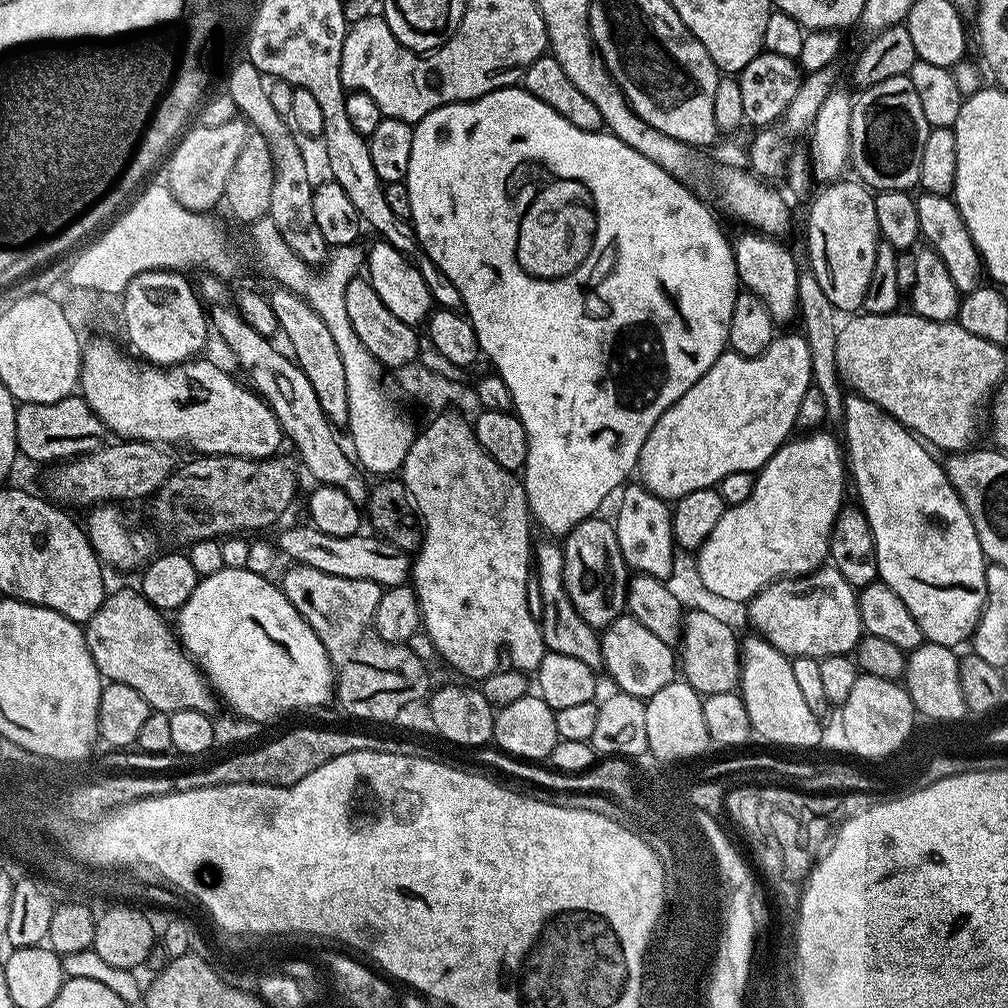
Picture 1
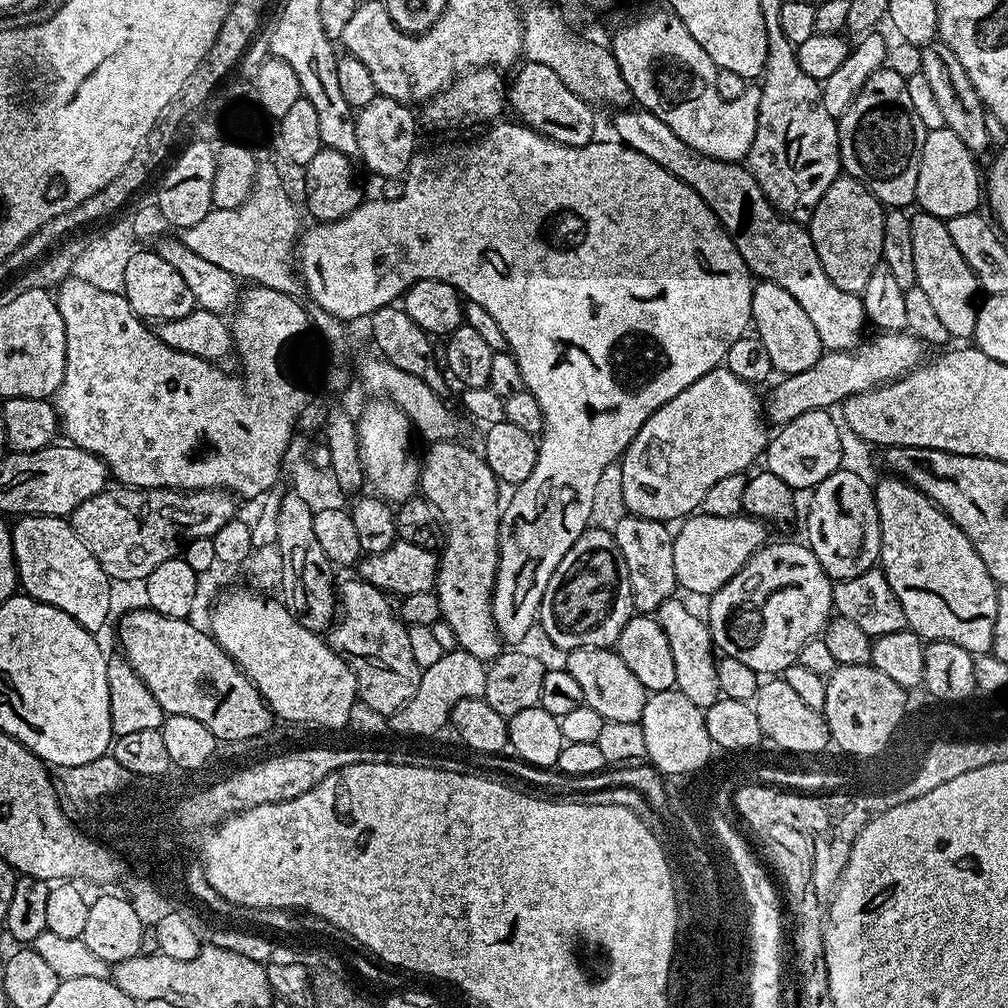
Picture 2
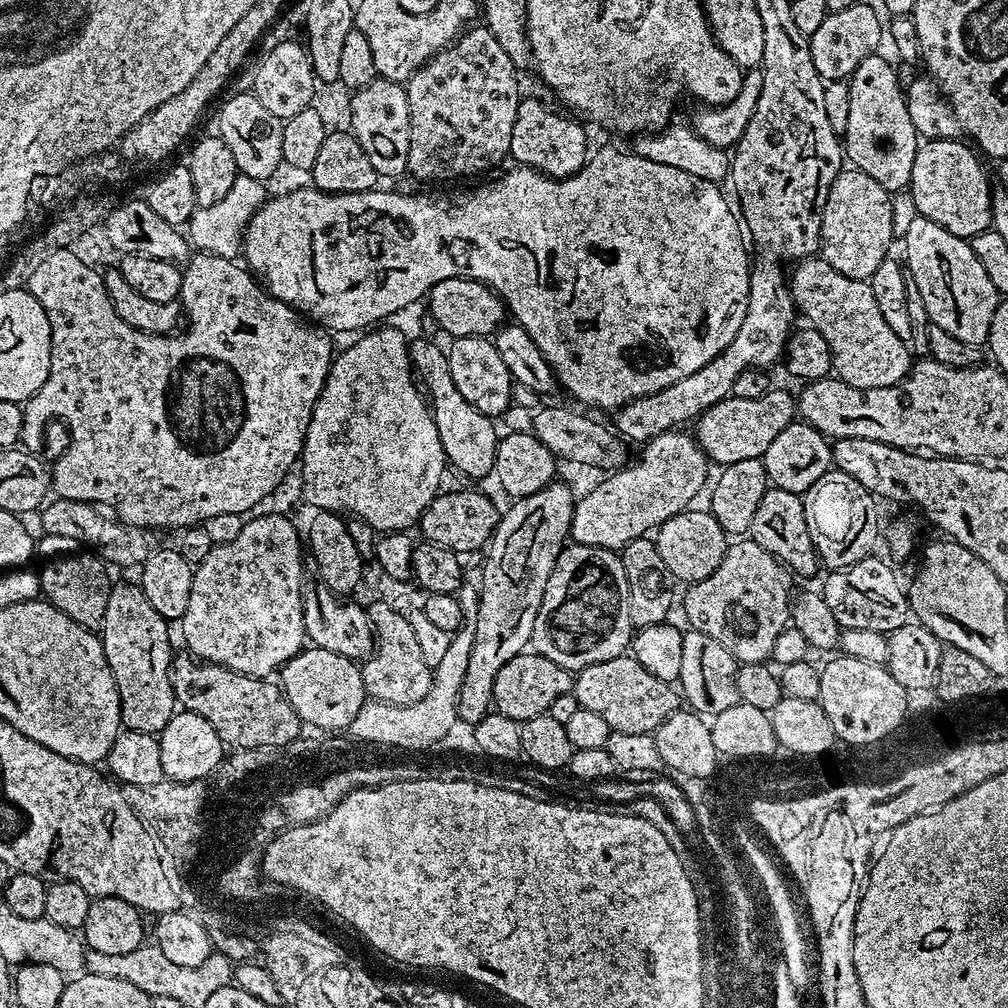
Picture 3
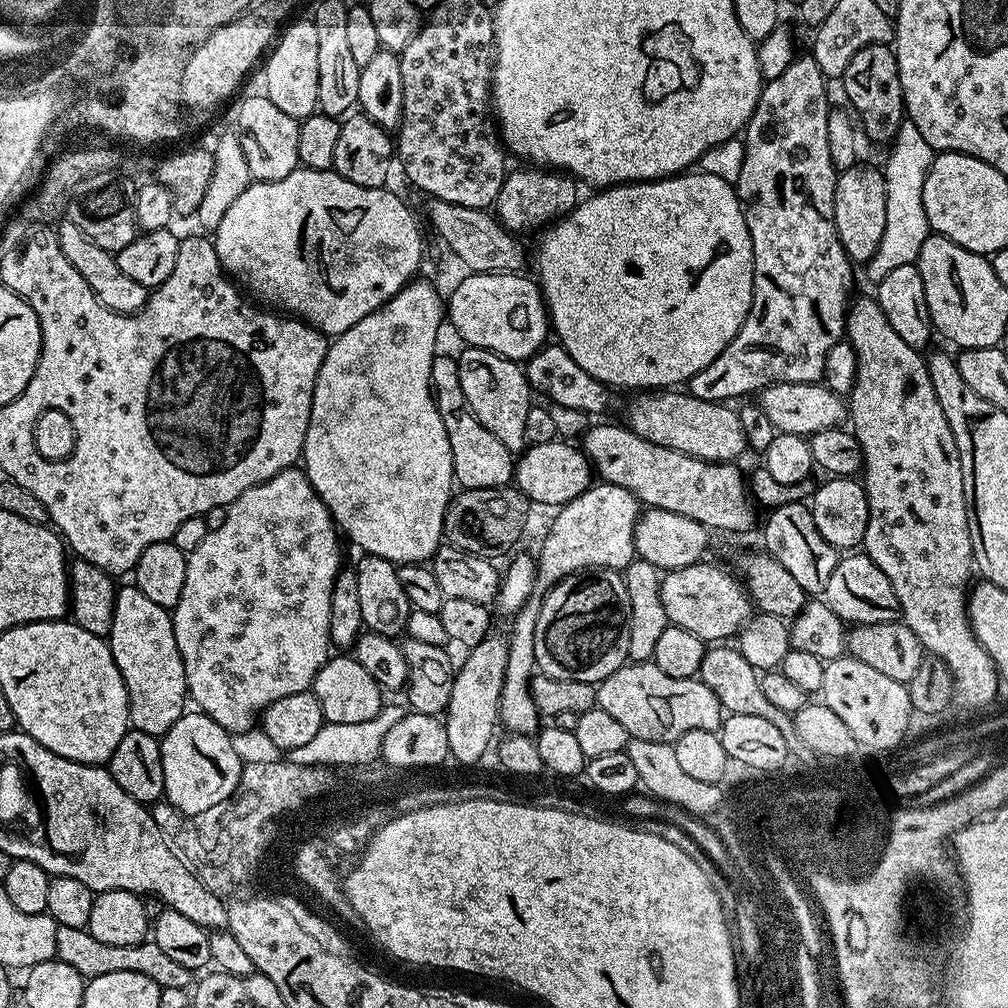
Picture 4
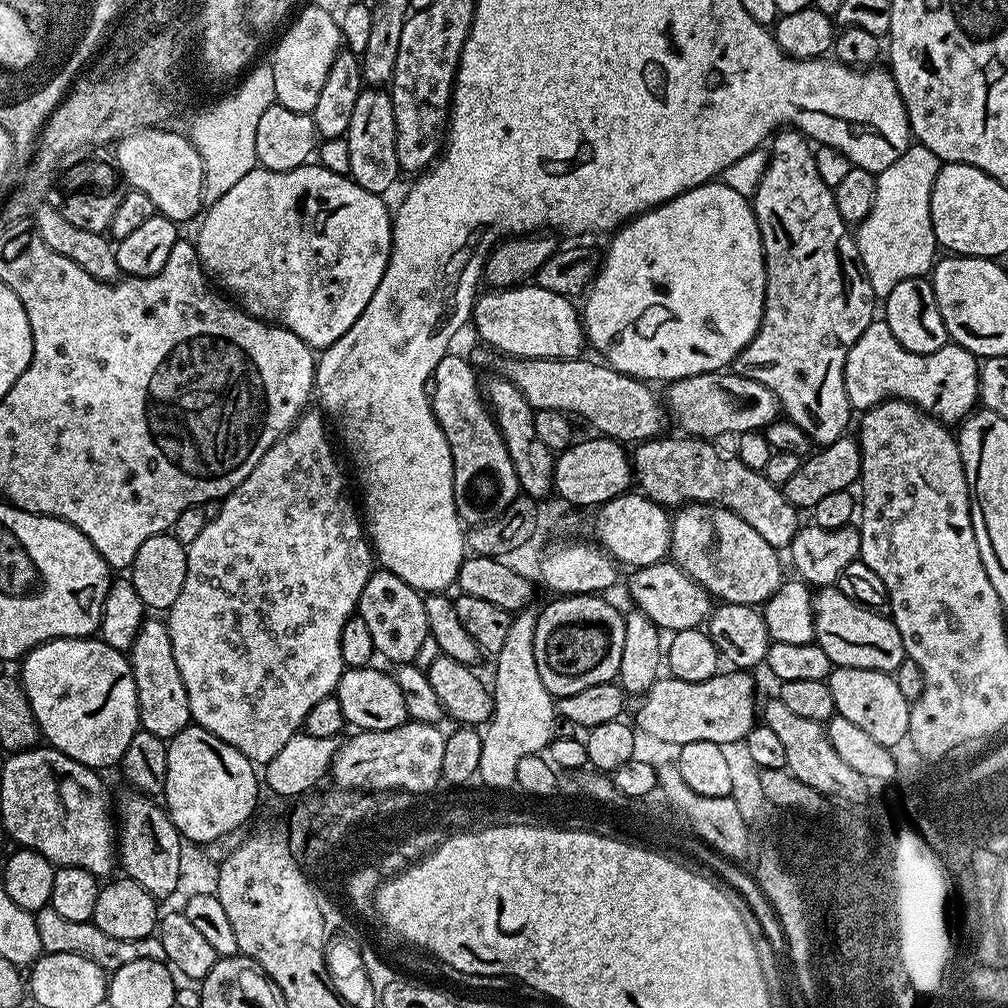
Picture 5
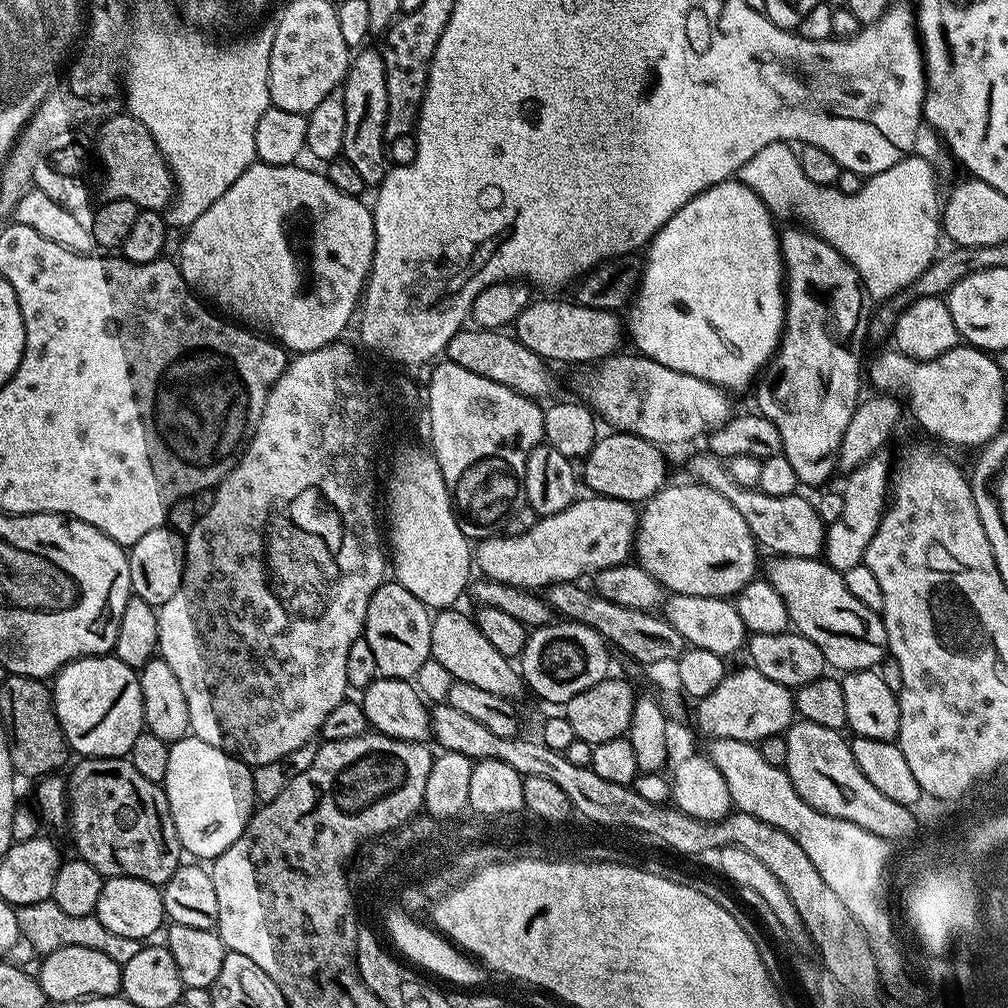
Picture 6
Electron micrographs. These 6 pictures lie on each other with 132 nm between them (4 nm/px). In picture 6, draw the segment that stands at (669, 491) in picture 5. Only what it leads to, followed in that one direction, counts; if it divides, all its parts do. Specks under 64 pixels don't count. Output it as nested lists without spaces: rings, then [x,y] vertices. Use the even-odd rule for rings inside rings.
[[[711,454],[705,456],[696,456],[692,460],[692,472],[697,481],[705,484],[706,487],[712,488],[718,494],[722,494],[734,506],[734,510],[738,510],[738,514],[742,514],[742,518],[746,518],[746,526],[750,526],[752,537],[756,539],[757,545],[761,549],[769,548],[777,557],[797,556],[798,558],[814,559],[824,551],[824,537],[826,535],[826,525],[822,522],[822,518],[818,518],[818,510],[815,503],[811,499],[807,500],[803,494],[794,496],[783,496],[782,498],[774,498],[770,494],[762,494],[754,488],[743,488],[738,486],[738,482],[734,482],[734,478],[730,478],[727,467],[722,463],[721,457]]]

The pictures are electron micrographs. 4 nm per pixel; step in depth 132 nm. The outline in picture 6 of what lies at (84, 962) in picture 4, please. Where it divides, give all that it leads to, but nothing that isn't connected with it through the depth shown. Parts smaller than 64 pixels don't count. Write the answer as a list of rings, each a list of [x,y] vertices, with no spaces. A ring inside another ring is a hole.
[[[51,899],[16,908],[16,917],[23,943],[28,943],[33,948],[31,951],[36,954],[47,954],[62,946],[90,946],[90,950],[102,950],[102,954],[114,958],[114,962],[122,966],[130,962],[130,958],[134,958],[134,954],[138,954],[142,946],[139,940],[122,938],[122,934],[106,930],[106,926],[102,926],[102,922],[94,914],[91,916],[66,914],[66,910],[61,910]]]

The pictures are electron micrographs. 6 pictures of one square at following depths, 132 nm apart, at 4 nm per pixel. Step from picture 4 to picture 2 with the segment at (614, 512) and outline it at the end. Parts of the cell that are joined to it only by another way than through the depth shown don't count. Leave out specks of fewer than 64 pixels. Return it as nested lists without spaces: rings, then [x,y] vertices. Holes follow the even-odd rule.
[[[721,366],[710,370],[698,378],[698,382],[686,386],[682,394],[670,398],[670,402],[654,410],[622,457],[622,490],[625,492],[627,511],[651,520],[679,521],[693,515],[703,505],[706,490],[710,490],[718,478],[747,473],[748,467],[759,456],[761,459],[765,455],[770,439],[769,425],[762,415],[762,400],[756,397],[756,392],[753,385],[730,374],[727,366]]]

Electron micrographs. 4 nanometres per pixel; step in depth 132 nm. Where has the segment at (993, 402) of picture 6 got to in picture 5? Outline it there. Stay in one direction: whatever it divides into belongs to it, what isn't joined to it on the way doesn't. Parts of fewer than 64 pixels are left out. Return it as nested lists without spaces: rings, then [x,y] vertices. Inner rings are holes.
[[[873,318],[870,326],[862,330],[862,335],[858,337],[858,342],[850,346],[846,354],[846,366],[844,367],[844,382],[846,384],[846,398],[850,406],[857,413],[863,414],[875,404],[880,404],[883,400],[905,400],[911,404],[916,404],[924,412],[928,412],[941,423],[954,424],[963,421],[975,407],[979,395],[979,361],[972,352],[966,351],[959,344],[951,342],[944,344],[930,354],[914,354],[906,350],[894,338],[894,330],[883,318]]]

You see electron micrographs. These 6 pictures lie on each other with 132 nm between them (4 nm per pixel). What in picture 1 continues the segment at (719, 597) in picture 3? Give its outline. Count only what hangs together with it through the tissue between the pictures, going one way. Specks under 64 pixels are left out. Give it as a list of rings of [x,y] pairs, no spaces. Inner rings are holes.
[[[817,567],[811,574],[773,579],[747,601],[748,616],[760,631],[757,633],[786,657],[842,656],[851,653],[860,640],[862,629],[856,605],[857,589],[842,578],[837,568],[824,567]]]

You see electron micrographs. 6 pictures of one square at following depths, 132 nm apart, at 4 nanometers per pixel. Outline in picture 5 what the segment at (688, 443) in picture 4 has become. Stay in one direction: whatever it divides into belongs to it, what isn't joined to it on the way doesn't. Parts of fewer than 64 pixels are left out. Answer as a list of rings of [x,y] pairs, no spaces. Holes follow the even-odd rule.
[[[508,358],[503,361],[505,364],[502,374],[510,382],[514,382],[518,390],[522,390],[526,402],[534,410],[549,408],[573,417],[581,416],[586,423],[596,427],[595,431],[599,435],[606,436],[609,440],[619,440],[632,446],[637,442],[655,440],[665,431],[664,408],[645,381],[637,376],[622,374],[599,359],[584,359]]]

